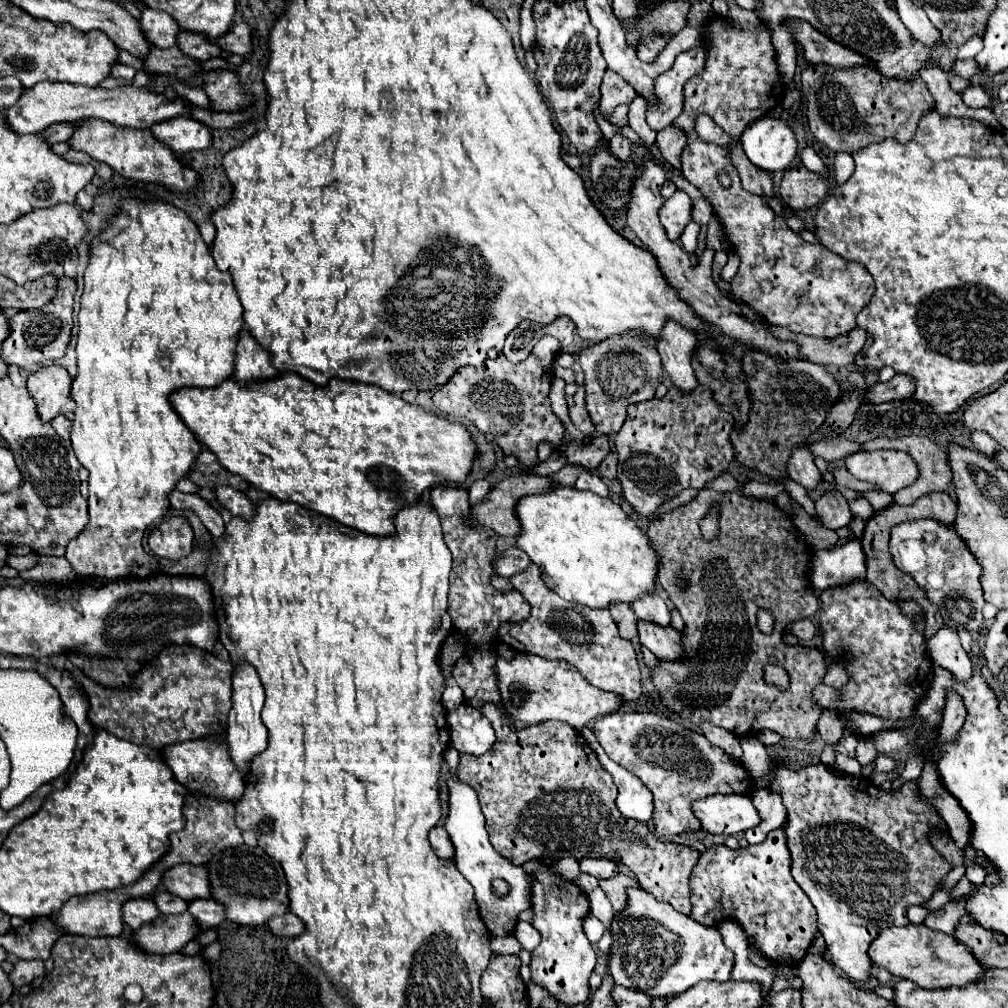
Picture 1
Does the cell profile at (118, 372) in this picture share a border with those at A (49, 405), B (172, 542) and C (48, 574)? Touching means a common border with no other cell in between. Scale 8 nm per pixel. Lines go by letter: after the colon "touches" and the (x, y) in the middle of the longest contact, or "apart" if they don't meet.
A: touches (70, 389)
B: touches (157, 521)
C: touches (70, 565)

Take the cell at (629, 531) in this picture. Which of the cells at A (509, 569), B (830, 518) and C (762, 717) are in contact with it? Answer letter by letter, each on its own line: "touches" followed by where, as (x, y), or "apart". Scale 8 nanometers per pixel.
A: touches (523, 552)
B: apart
C: touches (655, 554)

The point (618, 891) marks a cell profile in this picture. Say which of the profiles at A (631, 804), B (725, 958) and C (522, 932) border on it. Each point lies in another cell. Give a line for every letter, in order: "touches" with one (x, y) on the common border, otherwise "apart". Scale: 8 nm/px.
A: apart
B: touches (626, 897)
C: apart

